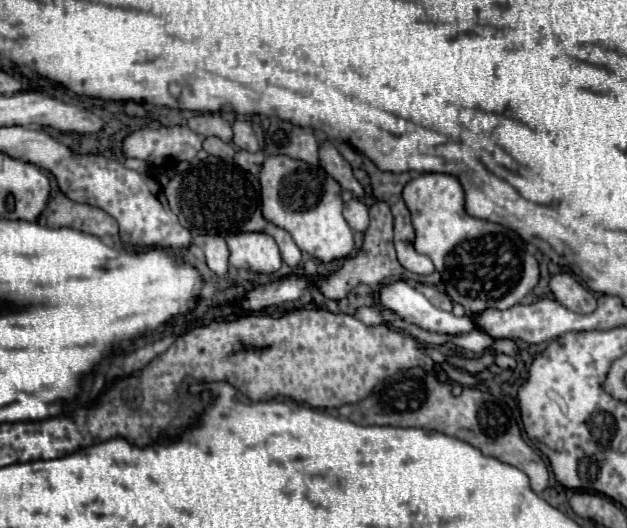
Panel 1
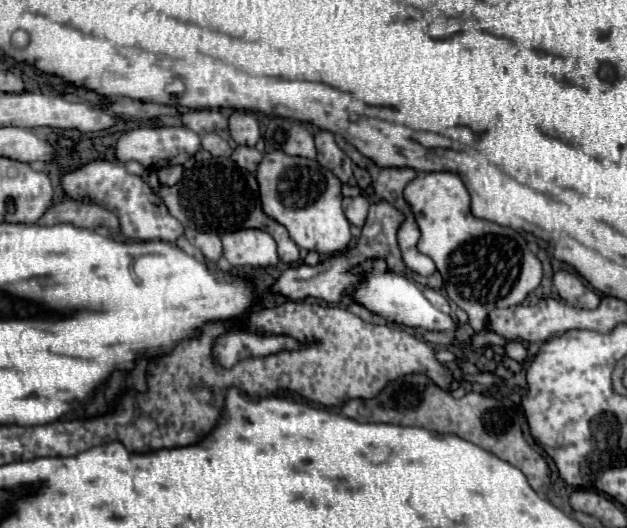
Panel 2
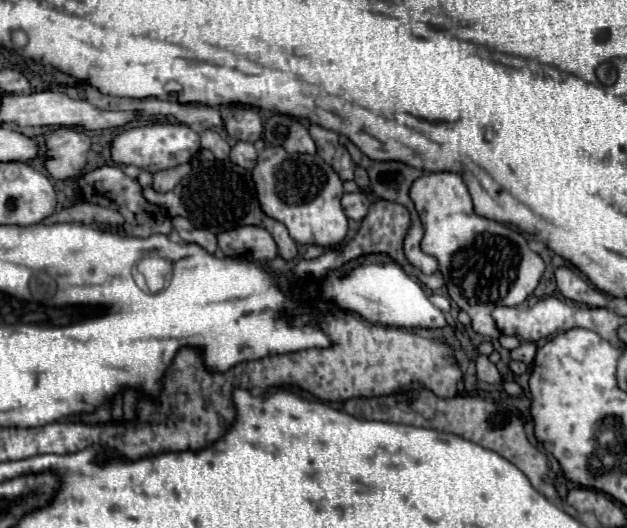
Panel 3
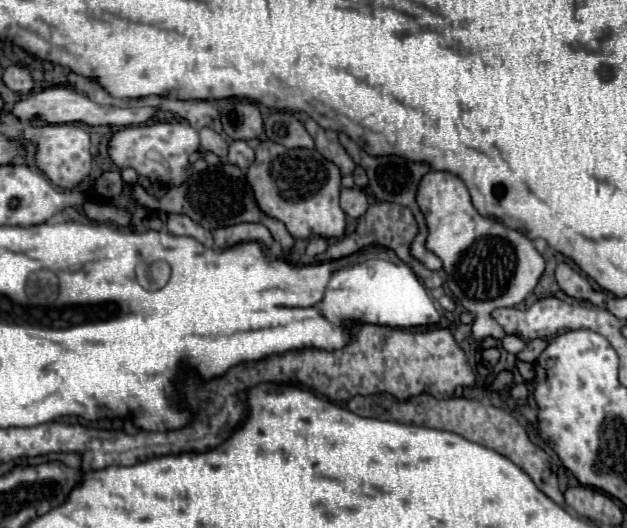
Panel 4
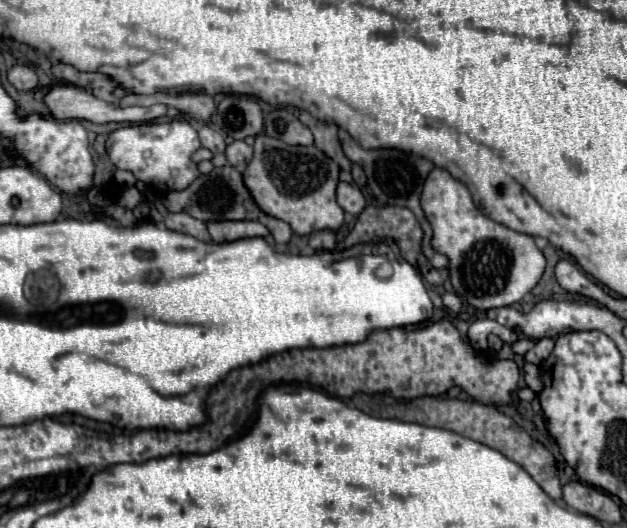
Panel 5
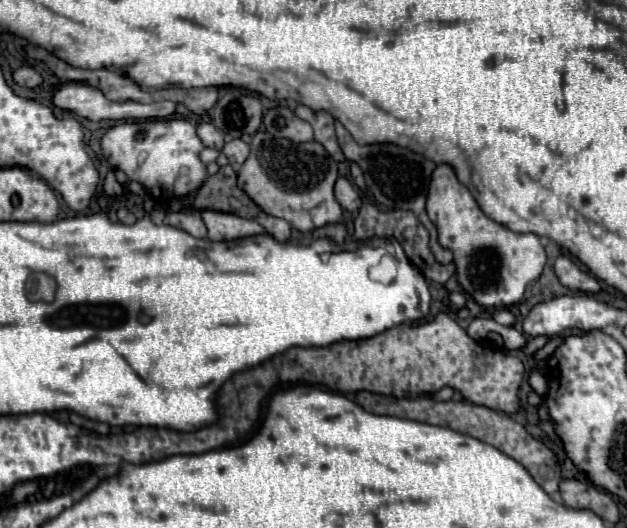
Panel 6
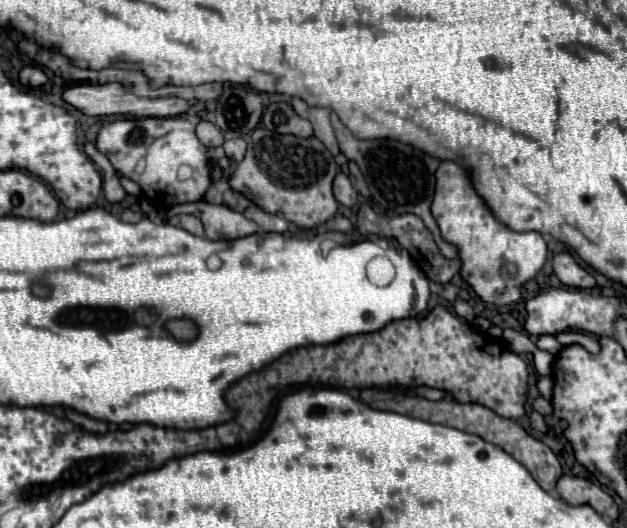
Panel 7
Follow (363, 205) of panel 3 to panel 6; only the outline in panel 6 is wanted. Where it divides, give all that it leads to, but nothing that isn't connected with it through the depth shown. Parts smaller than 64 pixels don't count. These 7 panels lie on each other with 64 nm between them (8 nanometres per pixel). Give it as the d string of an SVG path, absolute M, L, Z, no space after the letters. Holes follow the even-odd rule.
M338 178L338 182L336 182L336 200L348 212L356 212L362 206L362 198L360 198L358 188L346 178Z

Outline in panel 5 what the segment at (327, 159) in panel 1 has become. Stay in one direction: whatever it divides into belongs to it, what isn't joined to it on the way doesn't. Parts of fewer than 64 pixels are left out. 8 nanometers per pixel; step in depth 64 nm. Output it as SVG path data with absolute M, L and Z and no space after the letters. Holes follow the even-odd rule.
M302 112L300 114L300 122L306 124L312 134L314 134L314 144L332 160L336 160L336 164L342 168L342 170L350 170L352 168L352 162L344 156L342 152L342 146L338 142L338 128L334 124L324 124L316 118L312 118L308 112Z

